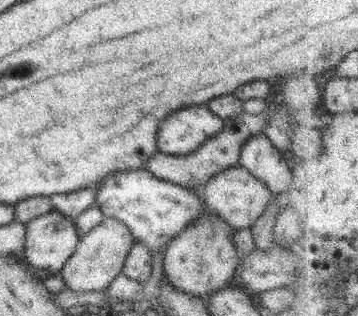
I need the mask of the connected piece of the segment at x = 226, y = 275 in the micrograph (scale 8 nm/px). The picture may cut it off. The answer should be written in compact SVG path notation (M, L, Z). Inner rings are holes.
M214 212L201 213L193 223L167 241L162 262L164 279L177 291L199 298L207 298L213 291L228 285L239 265L233 245L234 230Z

